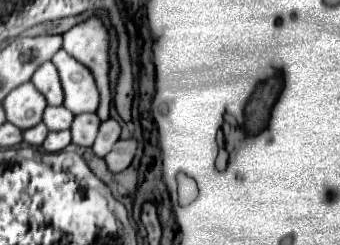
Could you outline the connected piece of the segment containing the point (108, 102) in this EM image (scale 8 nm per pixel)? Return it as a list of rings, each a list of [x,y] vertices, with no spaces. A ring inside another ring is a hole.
[[[92,17],[70,31],[64,33],[64,49],[76,57],[78,61],[84,61],[84,65],[90,67],[90,71],[96,77],[96,85],[100,89],[100,107],[98,117],[102,121],[110,119],[110,107],[114,101],[112,89],[110,89],[110,33],[102,19]]]

